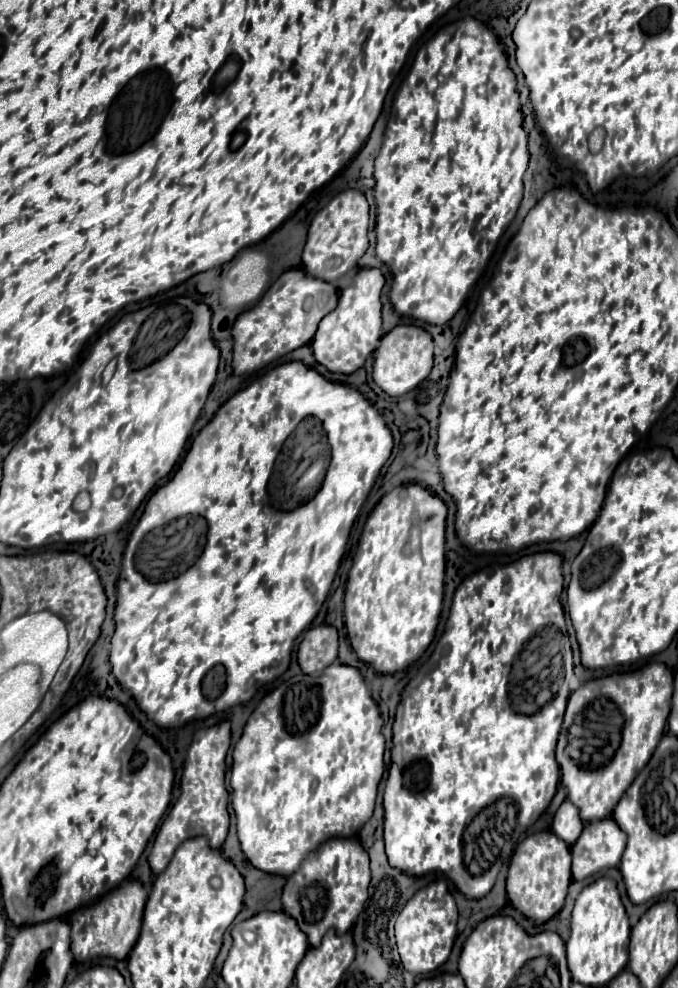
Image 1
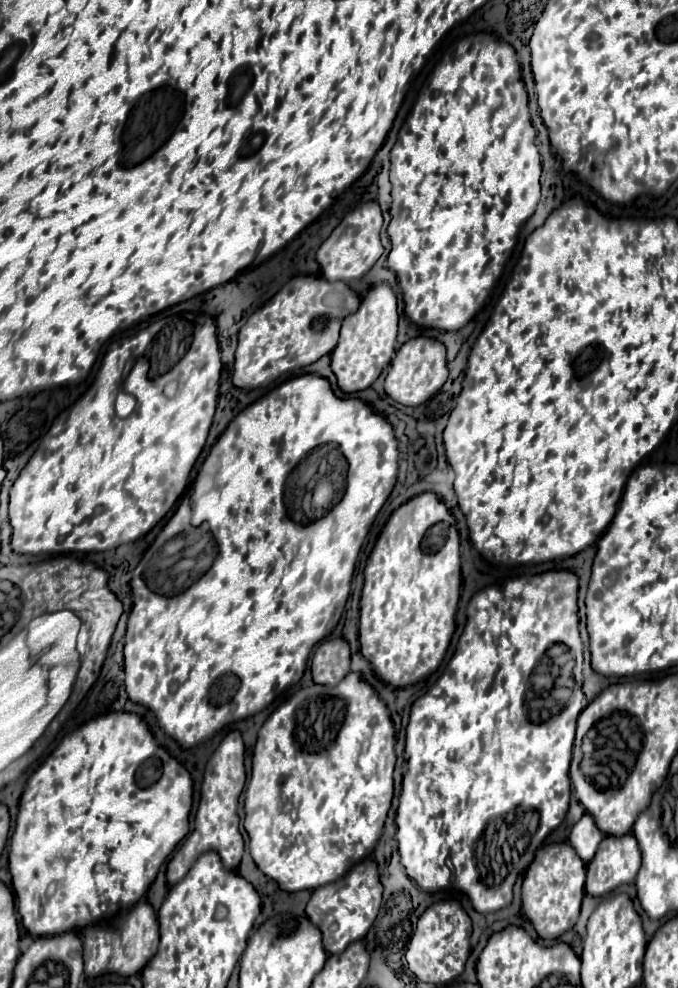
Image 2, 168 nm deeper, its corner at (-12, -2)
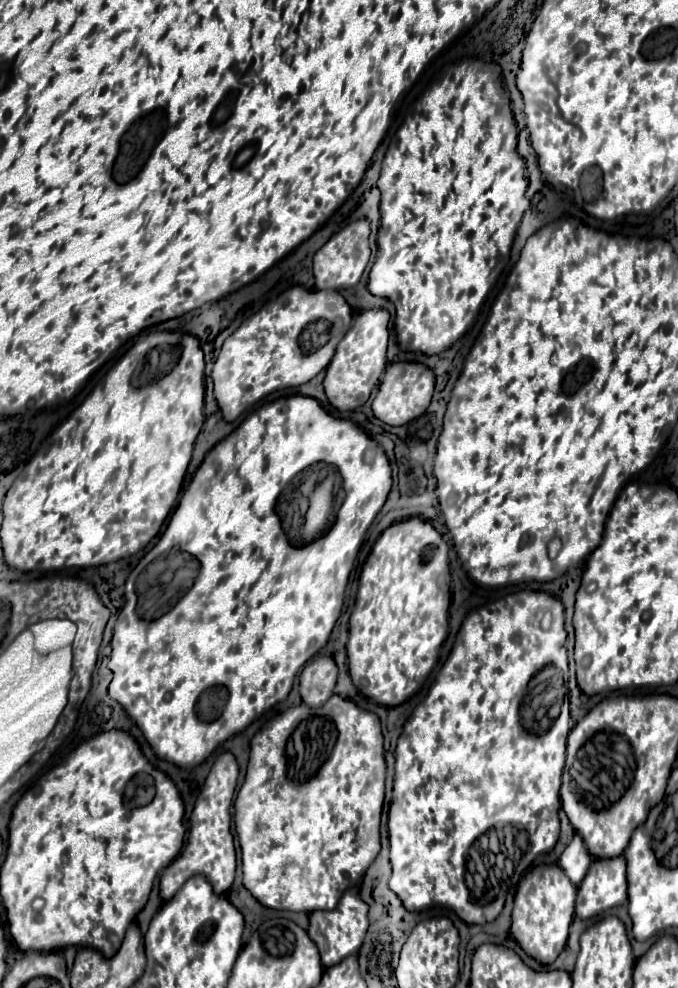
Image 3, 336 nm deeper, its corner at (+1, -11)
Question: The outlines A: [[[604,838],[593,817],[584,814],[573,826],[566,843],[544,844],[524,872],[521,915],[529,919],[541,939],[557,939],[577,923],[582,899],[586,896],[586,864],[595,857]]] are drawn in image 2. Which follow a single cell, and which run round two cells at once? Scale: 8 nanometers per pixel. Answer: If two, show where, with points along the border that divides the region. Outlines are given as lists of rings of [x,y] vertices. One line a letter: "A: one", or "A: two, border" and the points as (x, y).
A: two, border (567, 842), (576, 853), (585, 864)

